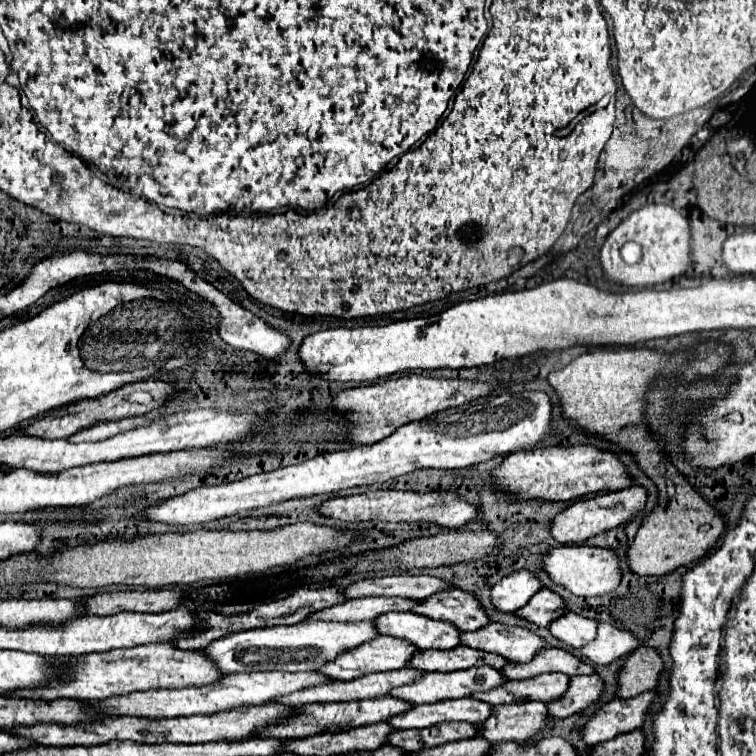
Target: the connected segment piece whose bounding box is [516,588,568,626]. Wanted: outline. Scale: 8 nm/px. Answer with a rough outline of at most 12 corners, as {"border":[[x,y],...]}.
{"border":[[542,588],[516,616],[550,626],[566,610],[562,596]]}

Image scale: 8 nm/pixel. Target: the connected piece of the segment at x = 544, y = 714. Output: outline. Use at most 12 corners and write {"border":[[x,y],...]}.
{"border":[[542,702],[496,706],[488,742],[526,742],[554,722]]}

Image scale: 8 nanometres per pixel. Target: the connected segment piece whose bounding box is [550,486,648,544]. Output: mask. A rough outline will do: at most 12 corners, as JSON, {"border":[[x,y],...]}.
{"border":[[644,486],[574,502],[550,526],[576,544],[628,524],[644,510]]}

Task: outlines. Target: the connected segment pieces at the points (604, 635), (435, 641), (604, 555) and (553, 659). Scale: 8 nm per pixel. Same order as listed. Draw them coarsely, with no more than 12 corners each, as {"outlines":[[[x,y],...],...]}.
{"outlines":[[[600,622],[596,640],[580,652],[594,664],[630,656],[642,640]],[[390,612],[378,630],[420,650],[460,646],[452,622],[414,612]],[[560,546],[544,570],[576,596],[618,588],[612,548]],[[546,648],[502,674],[526,680],[550,672],[576,676],[596,670],[564,648]]]}

